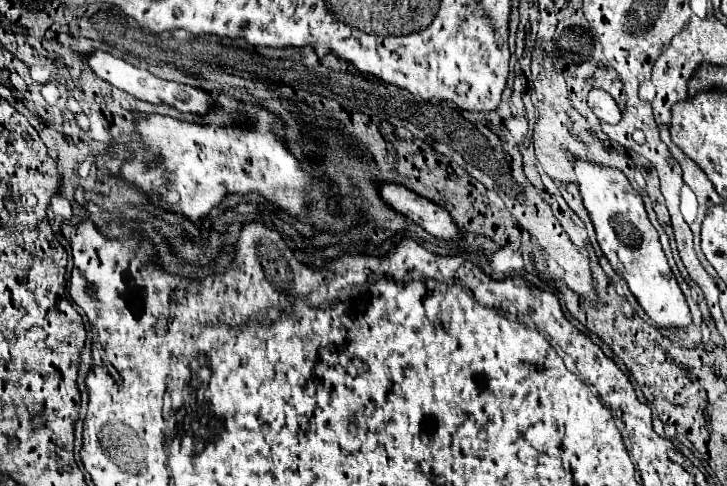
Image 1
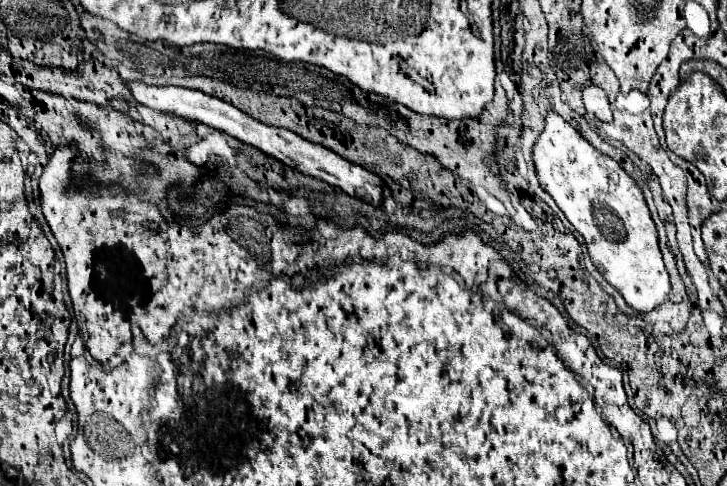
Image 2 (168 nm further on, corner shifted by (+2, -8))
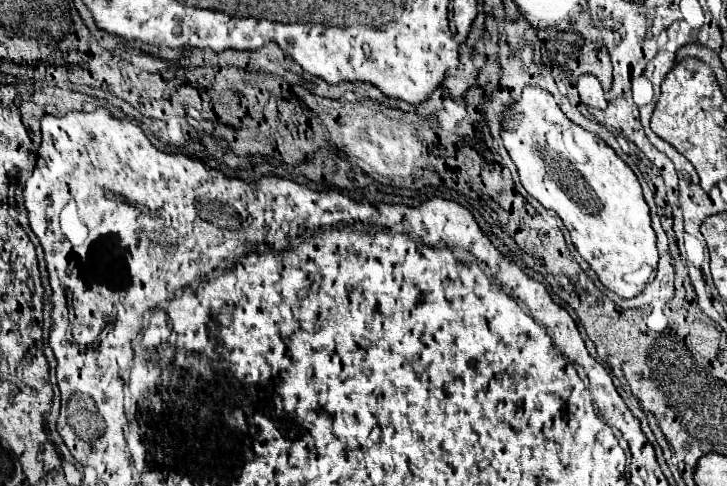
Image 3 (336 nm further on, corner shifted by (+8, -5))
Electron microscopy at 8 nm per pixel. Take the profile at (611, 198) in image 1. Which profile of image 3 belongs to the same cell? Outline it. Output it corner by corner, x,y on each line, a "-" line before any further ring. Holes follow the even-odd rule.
526,86
522,90
522,96
510,104
508,126
502,128
500,138
518,168
520,184
544,208
550,208
558,214
558,218
568,228
578,254
598,274
600,282
620,298
638,296
644,286
656,276
658,250
656,234
650,224
650,208
642,196
642,186
630,166
600,136
590,134
588,130
568,120
558,108
552,94
542,90
540,86

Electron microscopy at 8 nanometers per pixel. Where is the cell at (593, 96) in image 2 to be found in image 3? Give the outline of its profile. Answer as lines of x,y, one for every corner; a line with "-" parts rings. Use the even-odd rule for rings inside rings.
584,74
578,78
578,92
580,92
580,98
586,106
594,106
594,108
606,108
606,98
604,98
604,90
598,82
596,76
590,76
590,74

